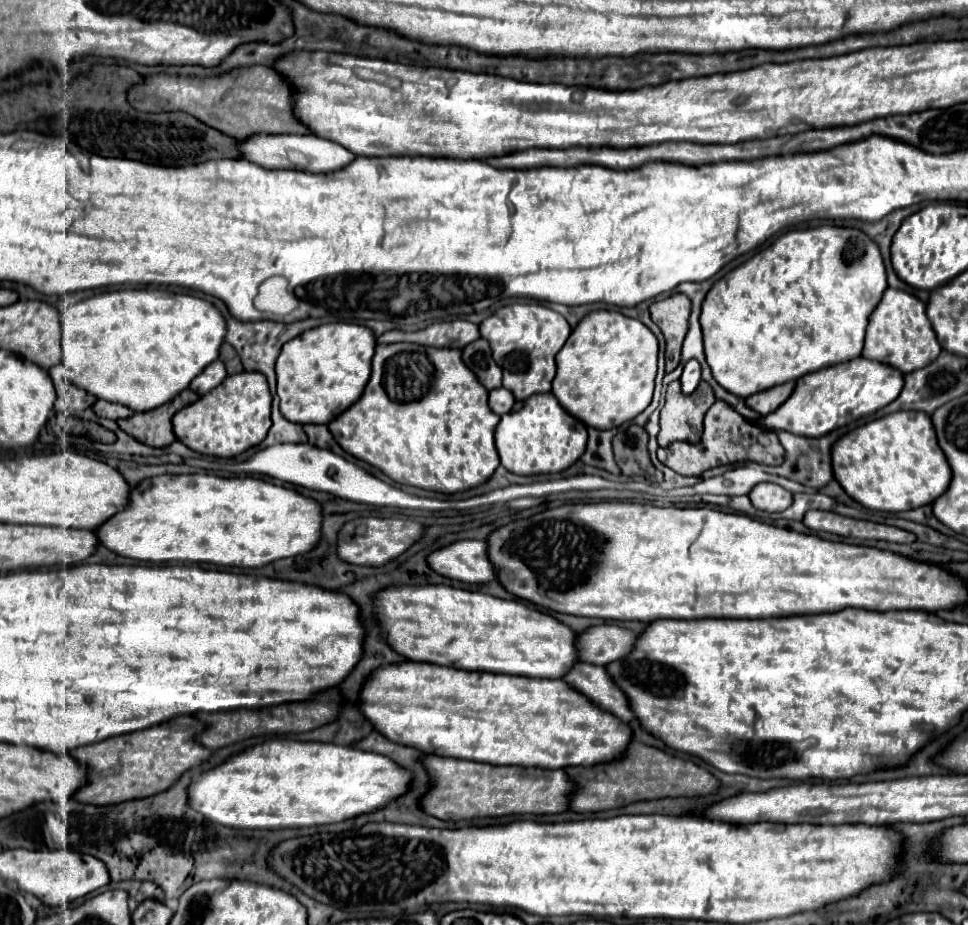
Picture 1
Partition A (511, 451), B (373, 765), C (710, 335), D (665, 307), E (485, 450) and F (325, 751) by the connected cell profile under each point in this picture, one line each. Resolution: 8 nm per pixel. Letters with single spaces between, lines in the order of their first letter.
A
B F
C
D
E

